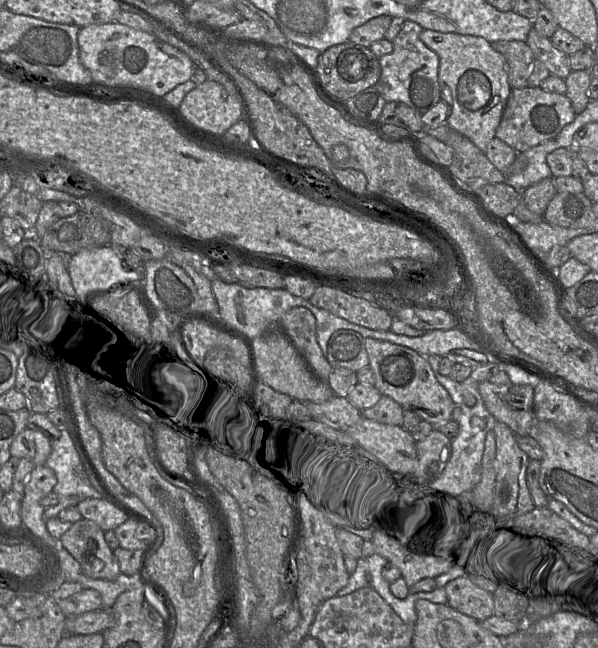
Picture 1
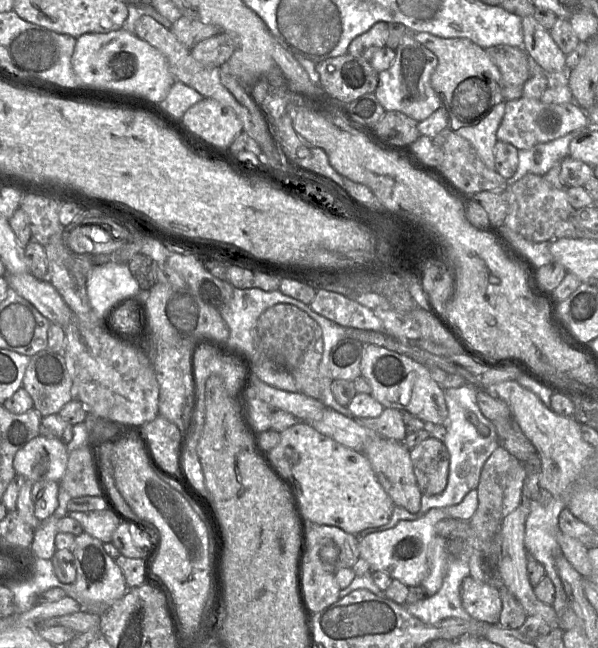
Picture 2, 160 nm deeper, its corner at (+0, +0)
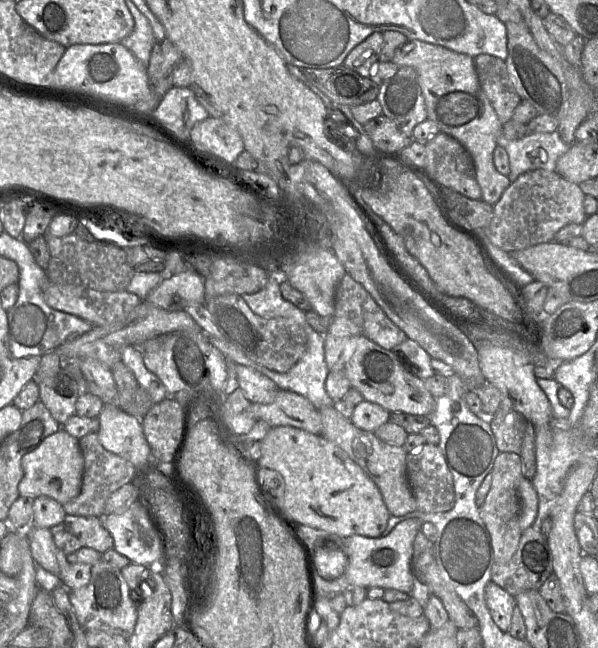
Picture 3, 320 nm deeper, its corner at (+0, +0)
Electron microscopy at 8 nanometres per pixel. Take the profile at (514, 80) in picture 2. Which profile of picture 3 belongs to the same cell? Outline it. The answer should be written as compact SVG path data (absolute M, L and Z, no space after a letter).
M489 54L474 57L474 66L480 86L494 108L500 122L512 119L521 98L507 71L506 61Z

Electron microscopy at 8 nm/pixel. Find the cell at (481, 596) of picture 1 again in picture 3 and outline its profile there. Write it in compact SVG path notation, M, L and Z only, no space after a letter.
M489 582L485 589L485 601L496 625L504 632L511 626L515 597L499 585Z

